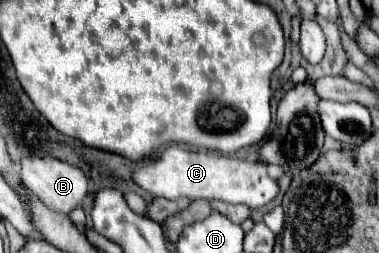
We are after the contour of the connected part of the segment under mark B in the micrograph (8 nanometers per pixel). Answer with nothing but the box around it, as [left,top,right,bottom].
[20,157,88,213]

